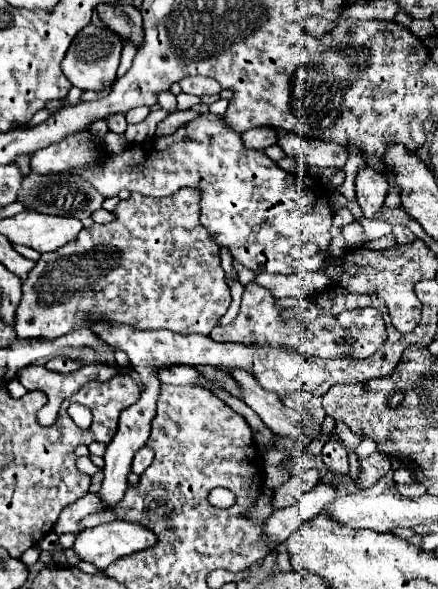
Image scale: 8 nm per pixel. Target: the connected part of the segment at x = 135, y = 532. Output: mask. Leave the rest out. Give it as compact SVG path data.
M112 521L78 533L72 549L84 561L94 563L100 571L104 571L116 559L142 549L150 549L156 545L156 541L156 535L144 525L130 521Z

